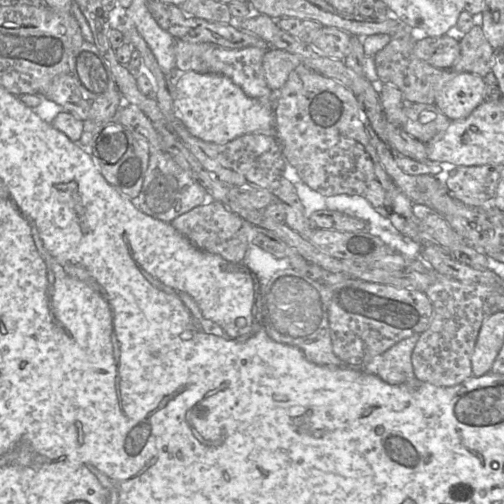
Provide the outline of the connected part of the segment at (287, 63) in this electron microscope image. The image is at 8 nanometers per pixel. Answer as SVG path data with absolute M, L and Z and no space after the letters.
M274 47L267 49L262 59L262 68L269 88L277 93L289 74L301 64L301 59L292 53Z

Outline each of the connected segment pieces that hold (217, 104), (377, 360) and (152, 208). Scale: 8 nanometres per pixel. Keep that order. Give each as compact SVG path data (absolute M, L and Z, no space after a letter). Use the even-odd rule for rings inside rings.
M184 72L175 82L173 109L189 132L205 142L223 144L251 133L274 135L274 106L247 96L222 74Z
M419 333L397 342L382 354L373 357L360 370L364 373L378 376L391 385L405 383L417 388L423 382L416 377L412 365L412 352L420 338Z
M164 151L150 154L140 194L131 199L134 206L155 219L170 223L176 217L208 201L208 193L191 175Z

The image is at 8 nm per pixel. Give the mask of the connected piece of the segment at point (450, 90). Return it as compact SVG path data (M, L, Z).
M457 72L437 92L435 105L451 121L464 119L484 102L485 89L483 77Z

